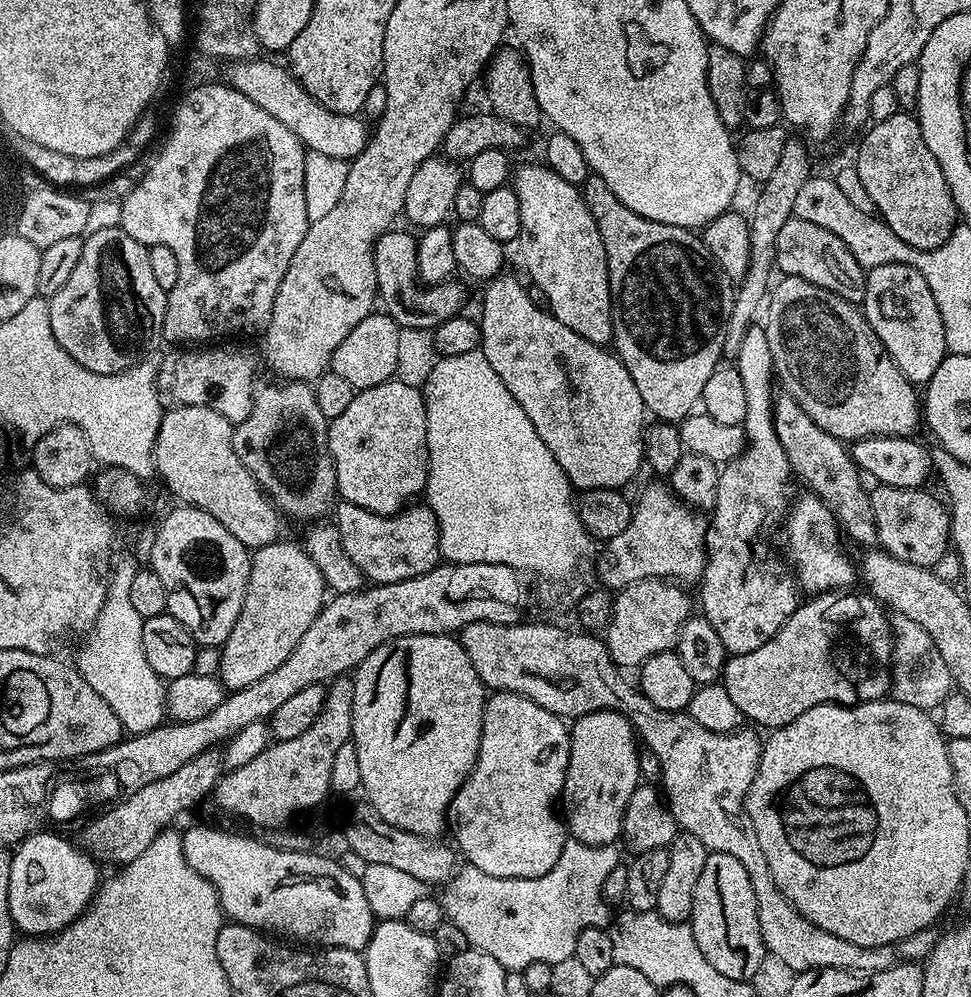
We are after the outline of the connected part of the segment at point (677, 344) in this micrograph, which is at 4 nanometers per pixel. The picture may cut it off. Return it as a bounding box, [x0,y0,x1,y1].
[582,174,730,422]

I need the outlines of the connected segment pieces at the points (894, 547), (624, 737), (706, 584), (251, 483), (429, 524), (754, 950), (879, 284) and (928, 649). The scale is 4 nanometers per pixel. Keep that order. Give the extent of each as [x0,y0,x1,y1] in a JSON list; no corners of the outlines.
[[870,484,952,568],[562,712,642,846],[698,323,798,656],[152,405,281,550],[334,500,441,585],[692,852,766,981],[862,264,949,386],[890,613,953,712]]

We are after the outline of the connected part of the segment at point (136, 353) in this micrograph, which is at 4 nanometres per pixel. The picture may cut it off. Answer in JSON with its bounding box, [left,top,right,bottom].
[48,227,168,374]

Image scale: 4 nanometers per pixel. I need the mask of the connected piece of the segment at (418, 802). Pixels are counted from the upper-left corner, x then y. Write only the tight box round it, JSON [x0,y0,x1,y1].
[351,634,486,838]

